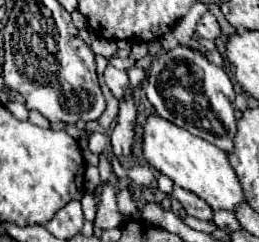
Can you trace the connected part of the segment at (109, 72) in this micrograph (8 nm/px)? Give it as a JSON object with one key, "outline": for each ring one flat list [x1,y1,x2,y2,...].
{"outline":[[107,65,107,69,105,69,105,83,111,89,111,93,121,101,125,91,127,91,127,87,129,87,127,71,121,71,121,69,115,69,113,65]]}

